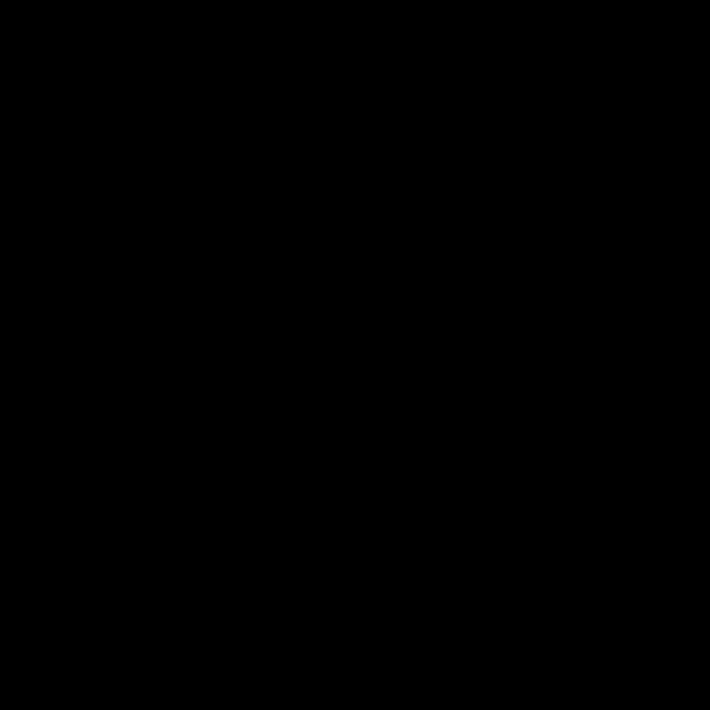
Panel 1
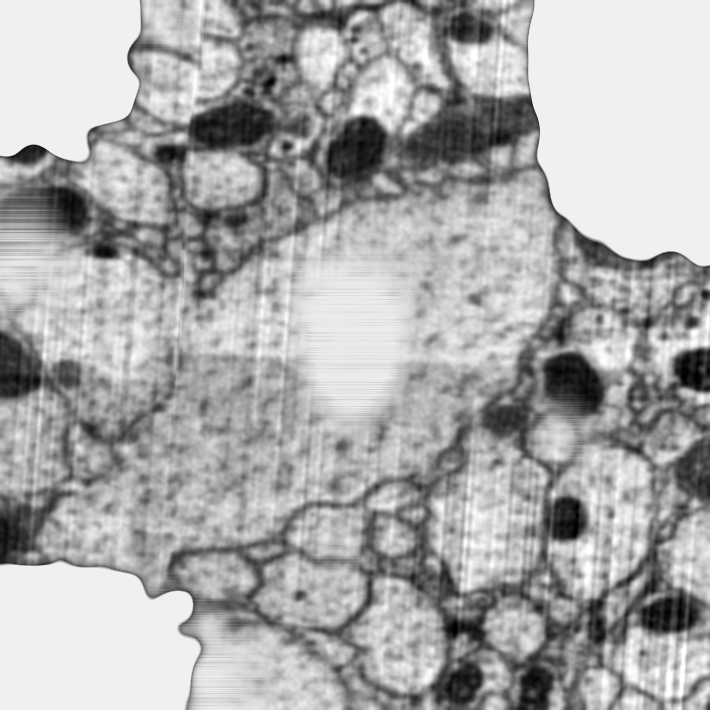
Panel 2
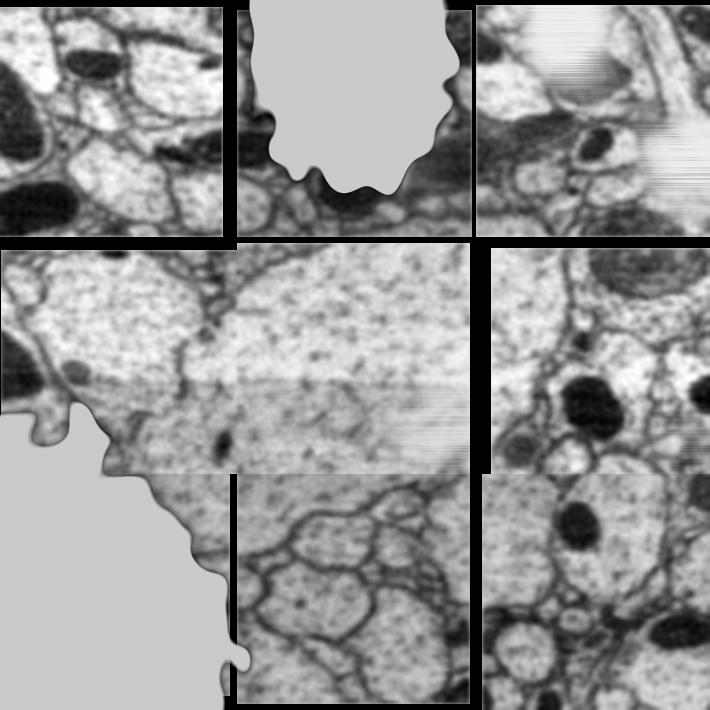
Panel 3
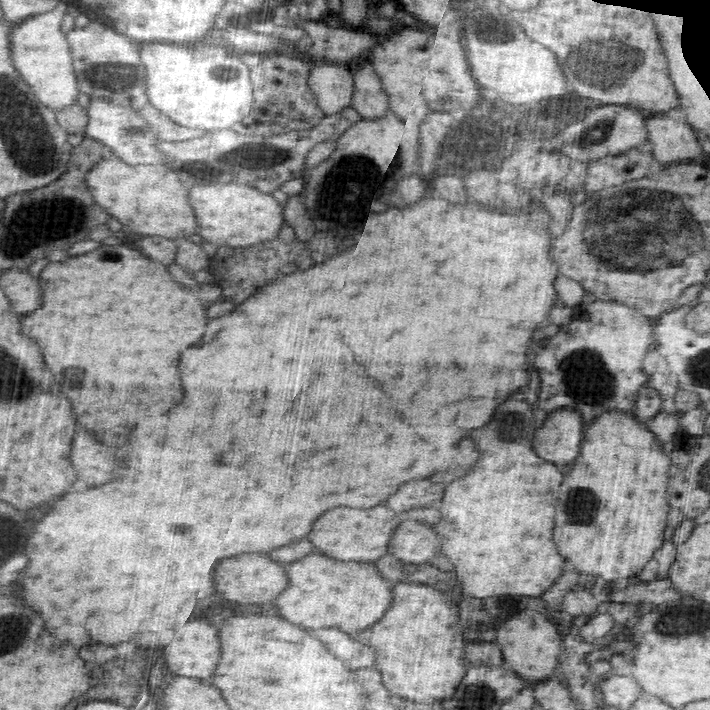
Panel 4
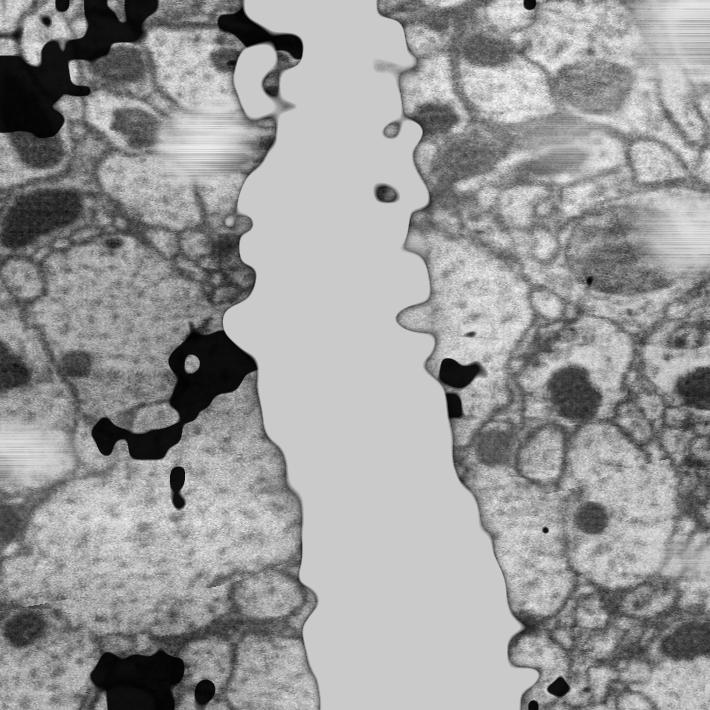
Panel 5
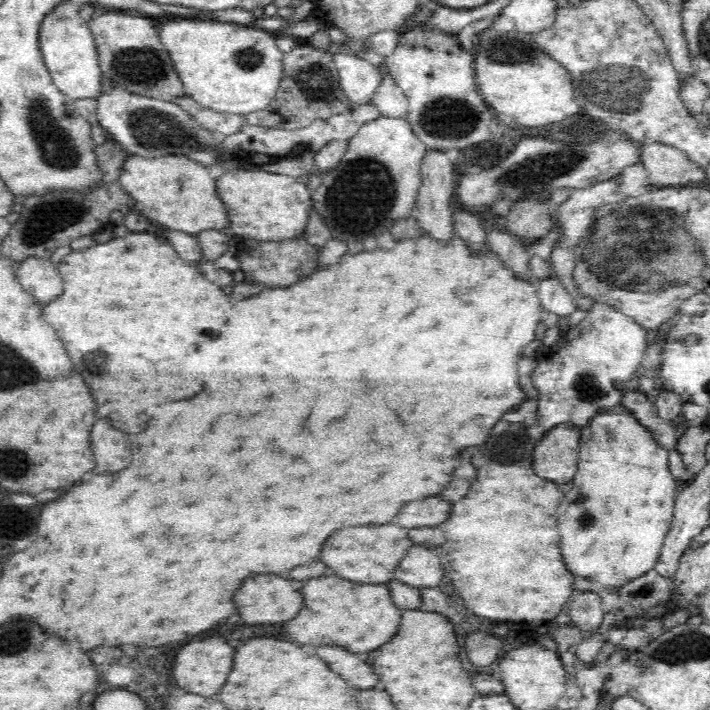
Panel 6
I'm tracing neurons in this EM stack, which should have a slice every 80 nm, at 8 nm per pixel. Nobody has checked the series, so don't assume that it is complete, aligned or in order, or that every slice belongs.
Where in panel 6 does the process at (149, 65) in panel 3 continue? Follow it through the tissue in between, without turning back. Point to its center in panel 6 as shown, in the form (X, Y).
(233, 69)

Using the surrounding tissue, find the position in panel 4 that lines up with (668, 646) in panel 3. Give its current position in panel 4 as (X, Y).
(667, 631)

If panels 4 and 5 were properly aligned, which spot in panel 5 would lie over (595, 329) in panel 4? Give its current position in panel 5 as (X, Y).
(576, 347)

